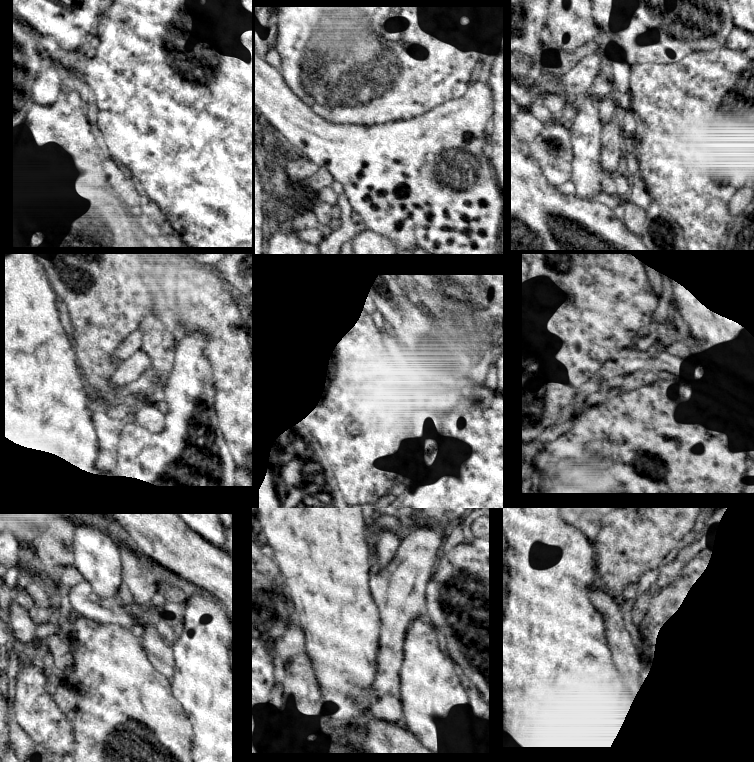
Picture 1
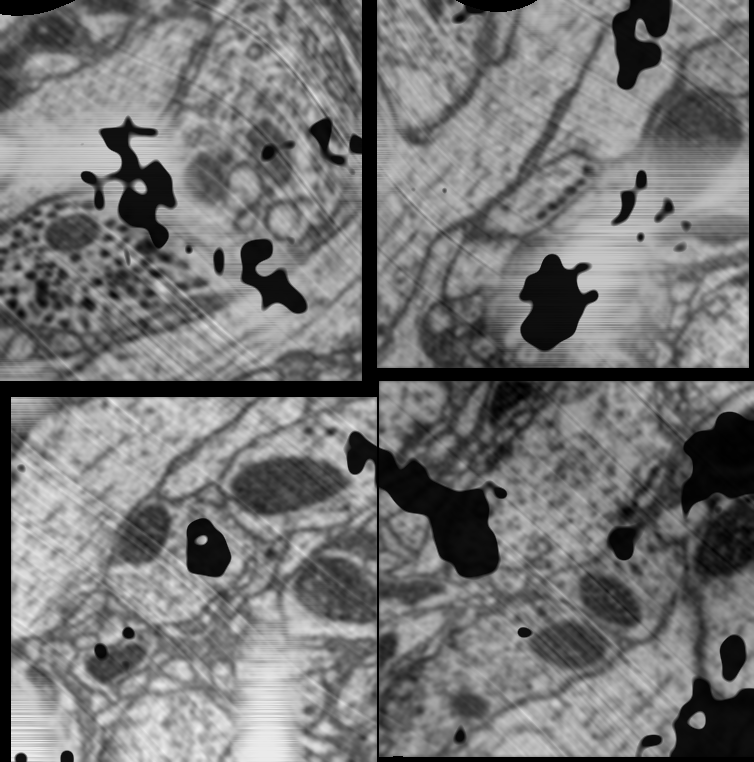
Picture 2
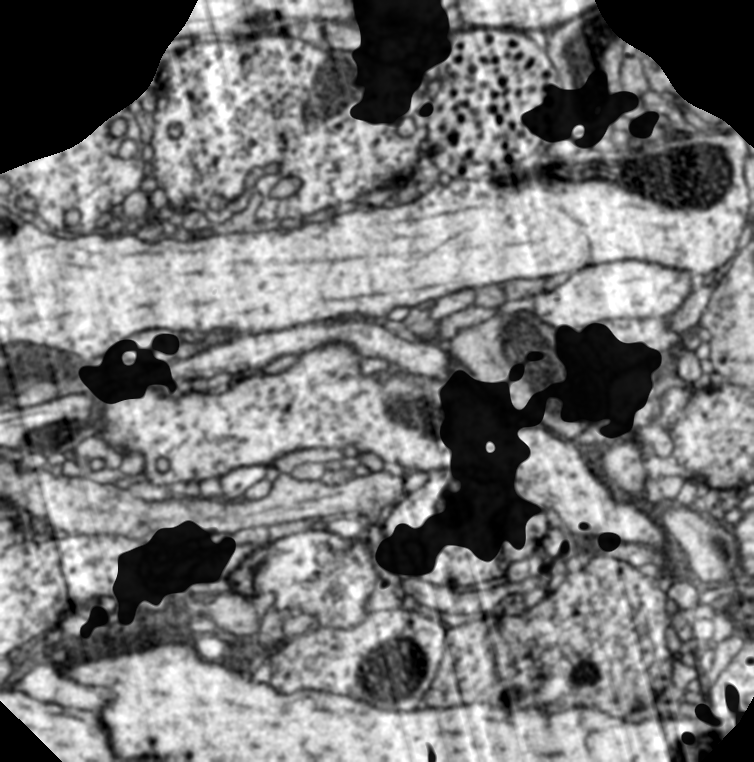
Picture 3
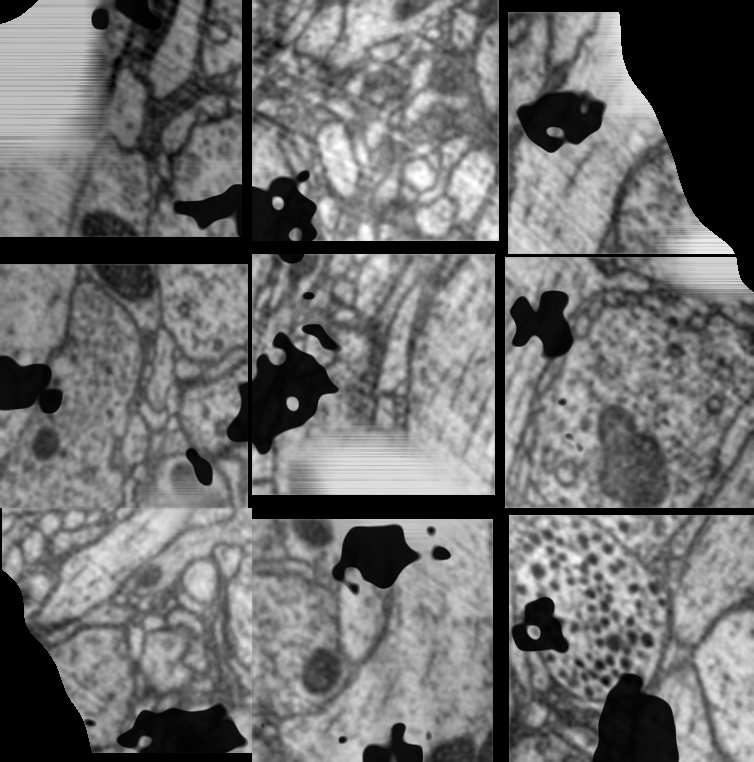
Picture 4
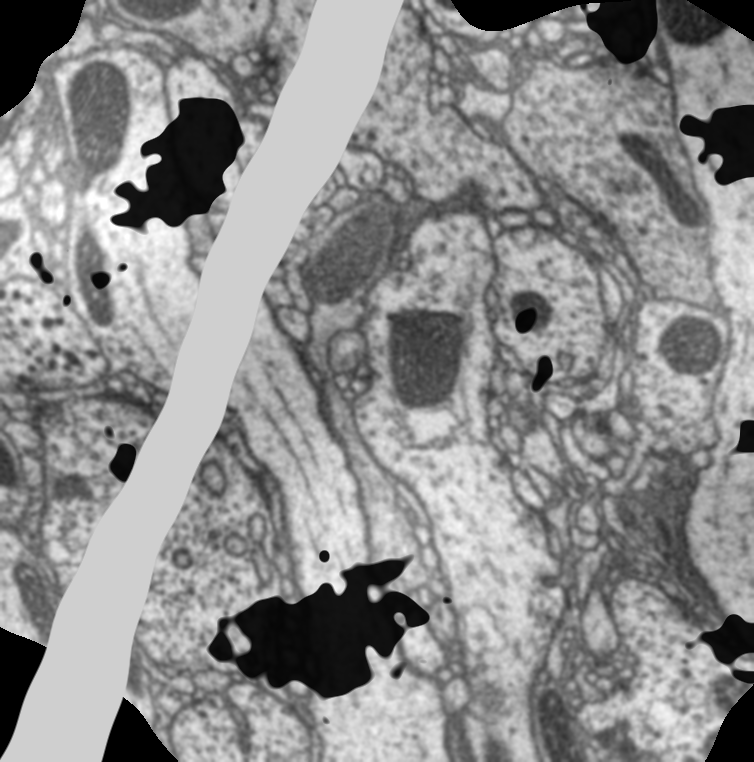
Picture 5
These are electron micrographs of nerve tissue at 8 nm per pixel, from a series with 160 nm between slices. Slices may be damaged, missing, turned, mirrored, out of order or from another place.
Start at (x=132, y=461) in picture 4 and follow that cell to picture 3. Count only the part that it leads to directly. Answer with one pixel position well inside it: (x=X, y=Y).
(x=435, y=595)

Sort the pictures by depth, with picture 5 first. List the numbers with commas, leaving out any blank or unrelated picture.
5, 3, 4, 2, 1

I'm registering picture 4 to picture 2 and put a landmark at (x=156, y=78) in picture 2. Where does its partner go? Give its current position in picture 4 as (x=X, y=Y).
(x=746, y=496)

